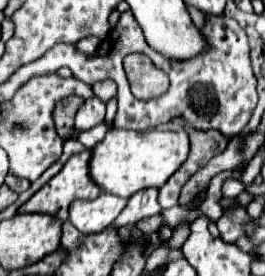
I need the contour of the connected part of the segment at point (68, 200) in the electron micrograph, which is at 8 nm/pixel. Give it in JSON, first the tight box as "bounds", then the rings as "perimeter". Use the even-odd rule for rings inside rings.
{"bounds":[17,151,101,221],"perimeter":[[[89,151],[71,155],[63,169],[43,185],[17,213],[49,213],[67,221],[67,209],[75,199],[95,199],[101,193],[89,179]]]}

